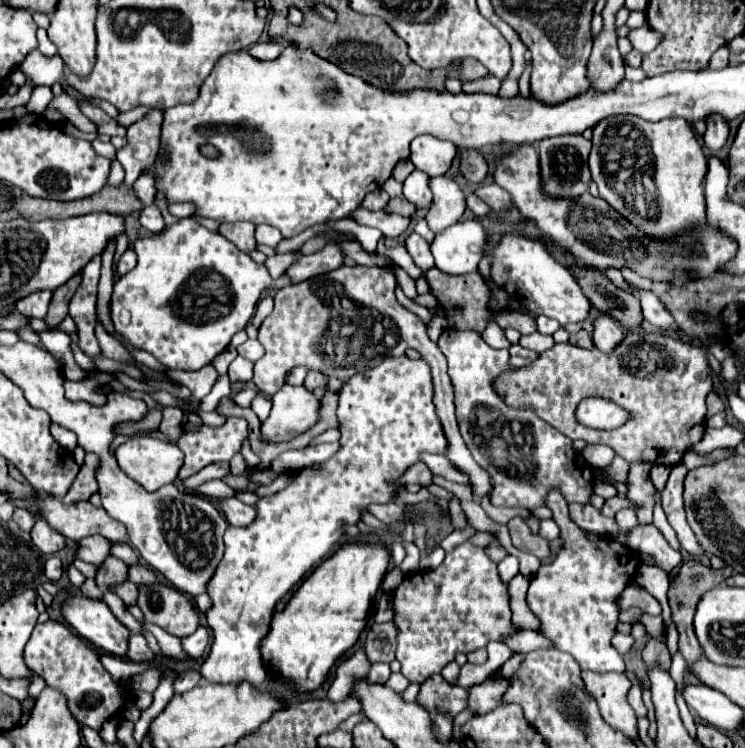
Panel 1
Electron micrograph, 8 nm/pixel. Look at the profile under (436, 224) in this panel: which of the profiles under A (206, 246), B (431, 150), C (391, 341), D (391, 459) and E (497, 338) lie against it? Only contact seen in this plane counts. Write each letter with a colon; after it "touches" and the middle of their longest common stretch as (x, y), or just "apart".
A: apart
B: touches (438, 176)
C: apart
D: apart
E: apart

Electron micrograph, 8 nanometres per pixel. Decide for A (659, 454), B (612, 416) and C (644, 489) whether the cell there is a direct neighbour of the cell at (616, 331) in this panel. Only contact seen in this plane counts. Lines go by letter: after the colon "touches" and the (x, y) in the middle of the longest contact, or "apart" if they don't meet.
A: touches (605, 353)
B: apart
C: apart

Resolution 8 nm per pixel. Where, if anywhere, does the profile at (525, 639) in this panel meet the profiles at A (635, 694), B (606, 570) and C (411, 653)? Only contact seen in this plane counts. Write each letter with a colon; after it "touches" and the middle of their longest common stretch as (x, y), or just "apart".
A: apart
B: touches (547, 638)
C: touches (510, 636)

